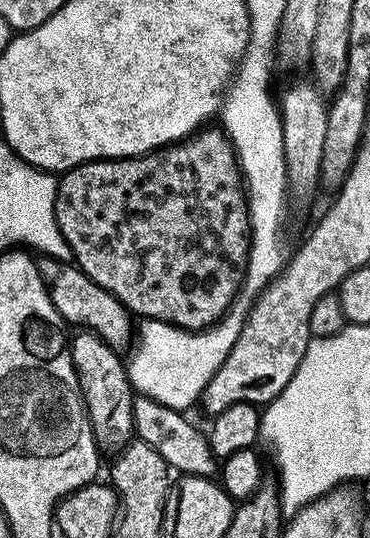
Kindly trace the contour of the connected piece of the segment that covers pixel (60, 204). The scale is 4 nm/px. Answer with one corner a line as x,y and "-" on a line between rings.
214,128
203,129
201,132
195,134
193,138
187,138
185,142
176,142
174,145
166,147
165,150
156,150
152,154
143,154
141,158
115,158
113,160
103,160
101,162
85,162
84,165
76,167
74,170
68,170
65,174
61,175
58,183
58,195
56,196
56,220
58,221
60,232
64,236
64,240
68,240
68,248
72,248
76,266
66,266
59,269
62,271
60,271
54,278
51,277
49,287
53,303
55,304
57,311
60,312
64,322
72,326
73,324
76,324
78,325
78,328
89,328
93,333
100,335
110,347
120,352
123,351
124,347
127,345
128,348
134,338
134,335
132,336
132,320
125,306
127,306
132,313
139,314
139,319
149,320
151,322
163,322
169,326
175,326
177,330
192,330
197,332
199,330
208,330
210,327
215,326
215,324
227,314
231,306
238,301
240,291
244,285
244,271
246,269
246,264
250,261
250,205
246,203
244,179
242,177
242,171
238,169
238,155
234,153
233,144
230,143
230,139
226,137
221,129
210,129

